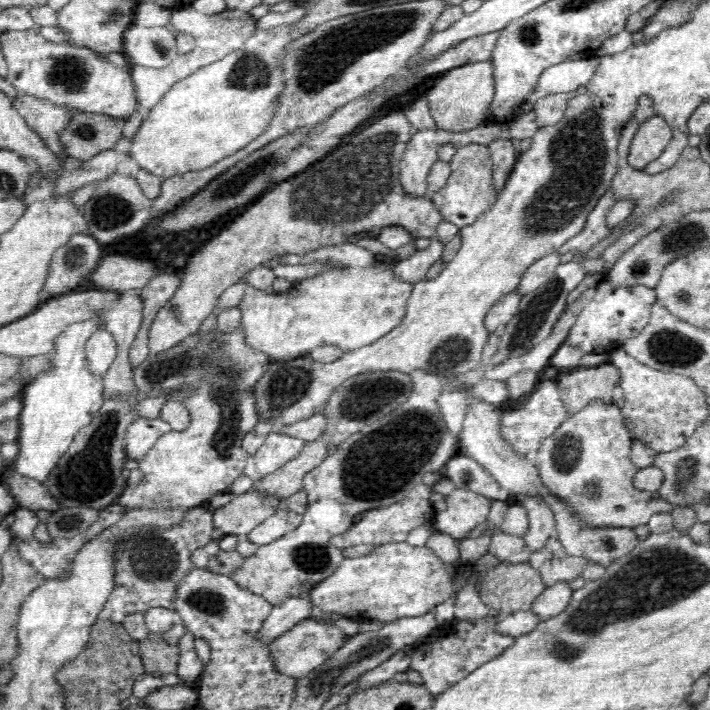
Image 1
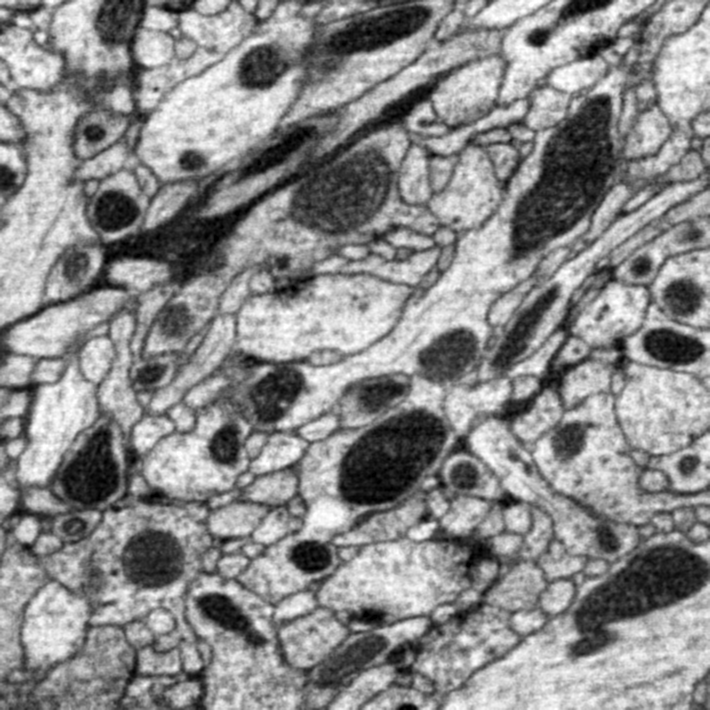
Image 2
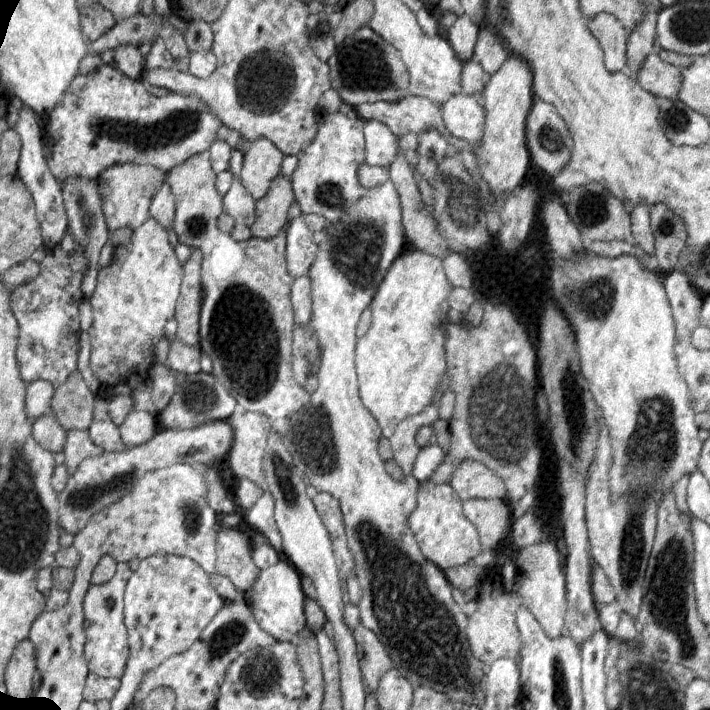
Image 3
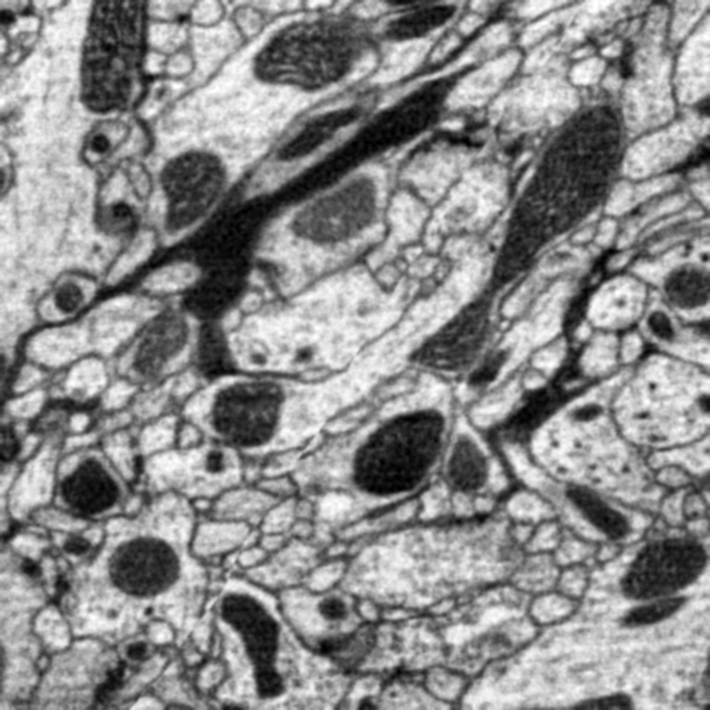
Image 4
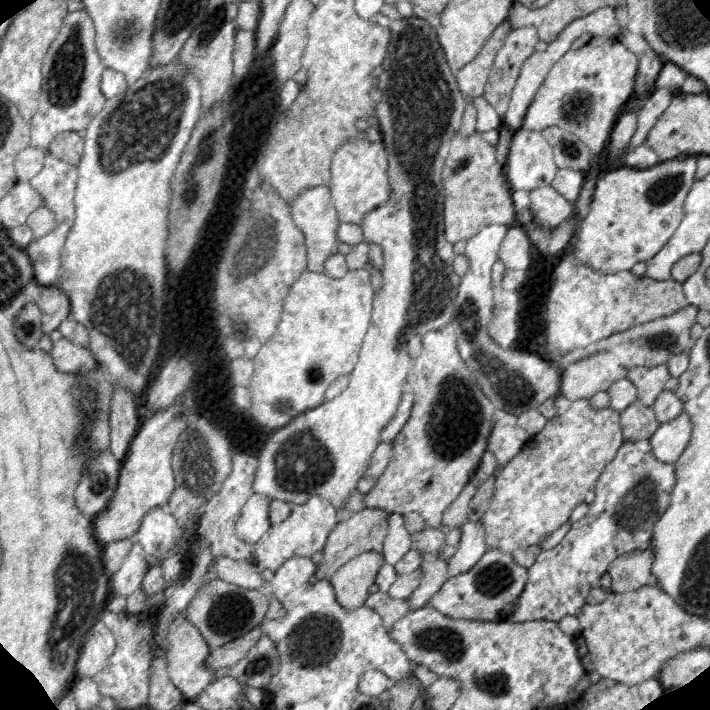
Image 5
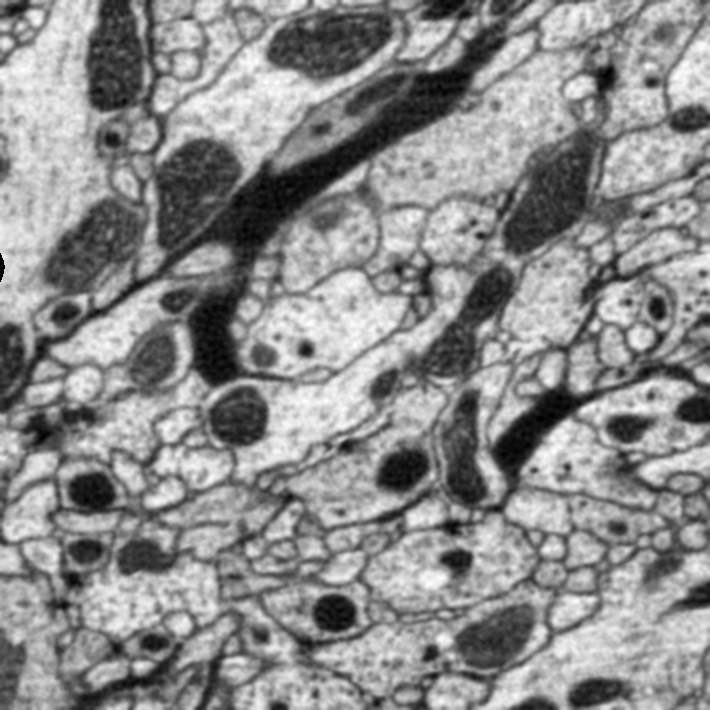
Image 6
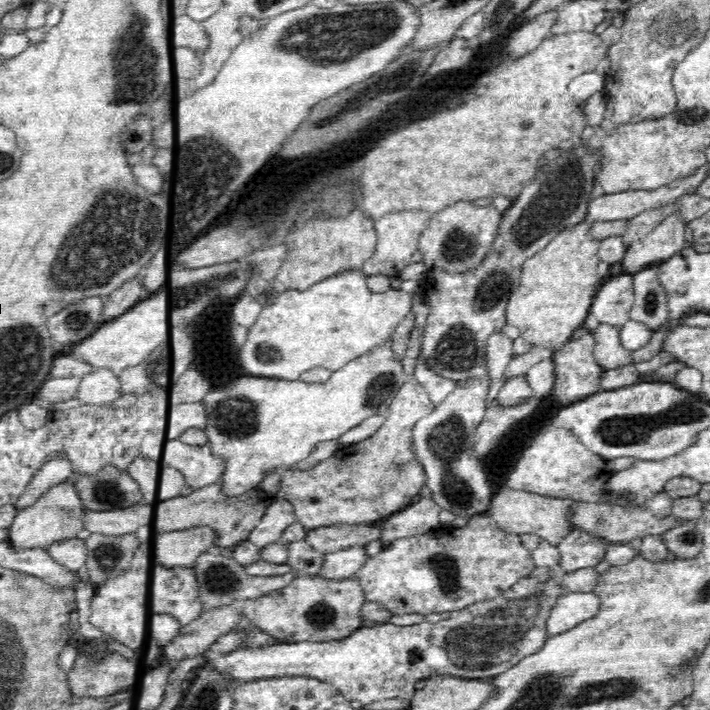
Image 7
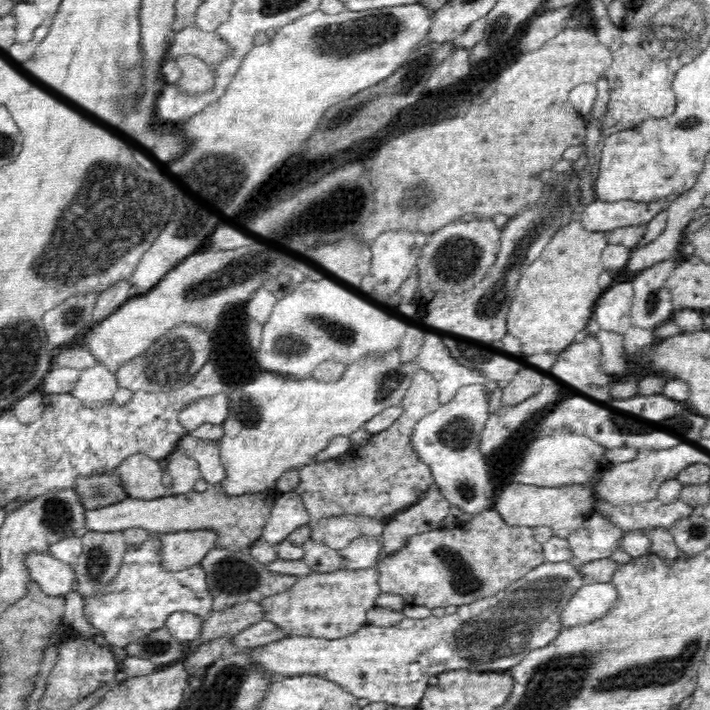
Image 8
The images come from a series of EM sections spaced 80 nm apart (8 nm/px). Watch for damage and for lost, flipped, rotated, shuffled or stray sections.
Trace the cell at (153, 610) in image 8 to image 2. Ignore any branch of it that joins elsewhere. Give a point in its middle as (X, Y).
(146, 555)

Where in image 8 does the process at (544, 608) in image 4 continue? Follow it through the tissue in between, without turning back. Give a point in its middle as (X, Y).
(593, 601)

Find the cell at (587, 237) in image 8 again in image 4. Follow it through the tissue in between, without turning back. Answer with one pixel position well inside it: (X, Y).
(567, 259)

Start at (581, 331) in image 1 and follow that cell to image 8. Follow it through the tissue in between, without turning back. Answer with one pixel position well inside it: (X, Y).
(613, 312)

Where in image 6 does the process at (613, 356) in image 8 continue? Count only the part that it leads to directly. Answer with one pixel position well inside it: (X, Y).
(611, 348)

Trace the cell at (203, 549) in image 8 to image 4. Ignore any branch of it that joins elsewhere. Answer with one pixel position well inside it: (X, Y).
(213, 537)

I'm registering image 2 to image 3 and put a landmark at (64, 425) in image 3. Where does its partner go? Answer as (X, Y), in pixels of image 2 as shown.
(548, 584)

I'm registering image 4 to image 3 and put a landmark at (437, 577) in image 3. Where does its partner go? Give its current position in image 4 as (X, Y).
(522, 173)

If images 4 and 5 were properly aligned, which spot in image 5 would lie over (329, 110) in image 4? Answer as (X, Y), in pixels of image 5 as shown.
(184, 166)

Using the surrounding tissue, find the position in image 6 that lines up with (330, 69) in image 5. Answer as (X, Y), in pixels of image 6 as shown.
(504, 116)

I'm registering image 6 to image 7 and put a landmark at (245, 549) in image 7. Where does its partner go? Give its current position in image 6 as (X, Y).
(260, 547)

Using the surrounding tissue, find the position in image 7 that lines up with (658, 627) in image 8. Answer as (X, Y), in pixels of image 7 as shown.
(650, 635)

